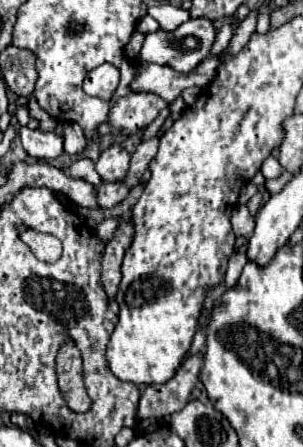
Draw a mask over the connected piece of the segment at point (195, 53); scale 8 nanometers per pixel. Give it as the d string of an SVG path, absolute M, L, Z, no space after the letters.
M189 19L187 23L179 25L171 33L167 33L163 29L159 29L157 33L147 33L143 49L141 49L141 59L147 63L169 65L181 73L191 73L211 53L211 47L217 39L217 33L219 33L219 29L209 19Z

